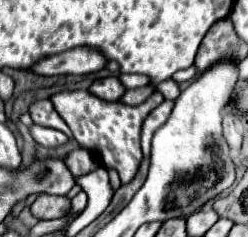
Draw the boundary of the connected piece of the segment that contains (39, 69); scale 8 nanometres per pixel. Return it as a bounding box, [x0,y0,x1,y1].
[32,45,108,75]

